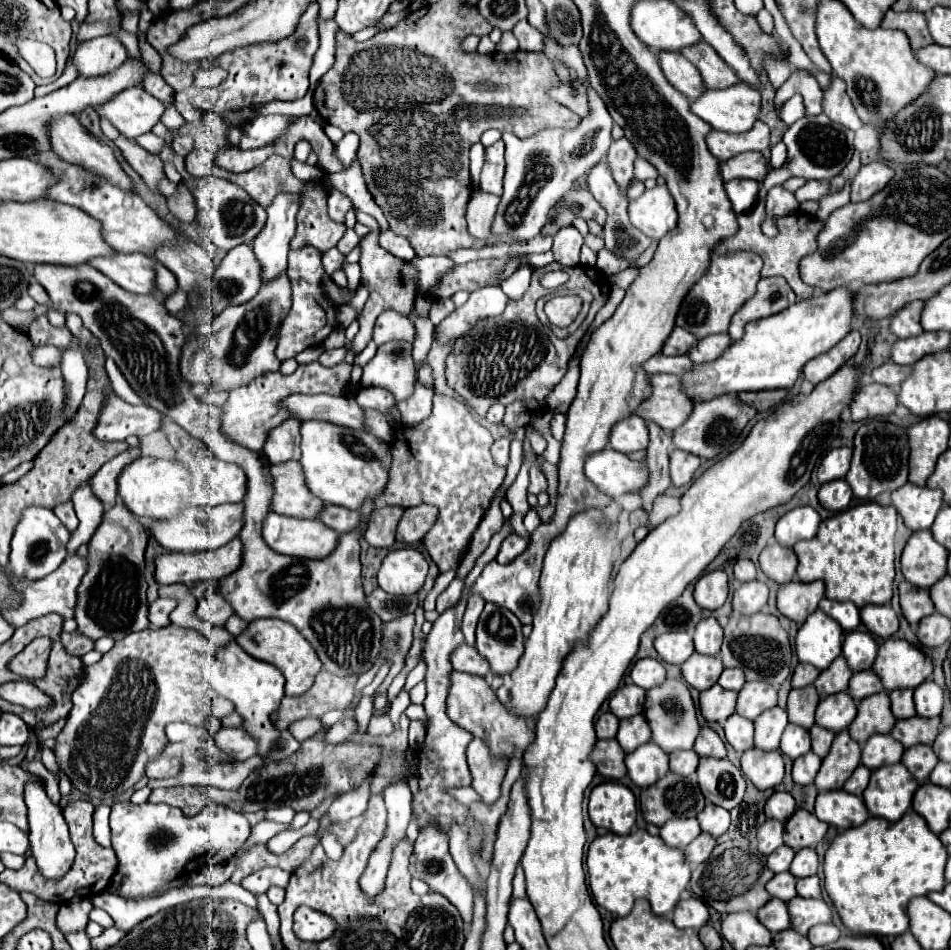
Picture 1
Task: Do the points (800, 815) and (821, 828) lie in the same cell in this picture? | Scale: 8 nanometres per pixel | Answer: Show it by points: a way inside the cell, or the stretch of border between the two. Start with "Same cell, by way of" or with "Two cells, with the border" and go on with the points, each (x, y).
Same cell, by way of (809, 825)

